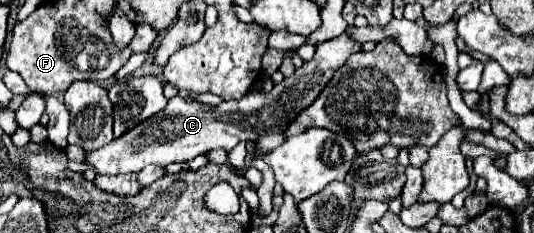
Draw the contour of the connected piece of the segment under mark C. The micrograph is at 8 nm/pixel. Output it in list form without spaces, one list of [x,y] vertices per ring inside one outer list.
[[[341,34],[327,42],[317,44],[315,56],[309,62],[303,62],[289,78],[281,84],[275,84],[271,92],[251,90],[241,100],[223,100],[219,106],[207,106],[203,102],[191,102],[181,96],[175,96],[163,108],[163,114],[147,118],[141,126],[127,130],[127,134],[115,138],[99,150],[85,150],[85,164],[93,166],[95,174],[127,174],[139,172],[147,164],[167,166],[171,162],[187,162],[199,154],[205,154],[215,148],[231,150],[241,140],[257,142],[261,136],[283,132],[283,126],[289,126],[311,102],[321,94],[323,86],[331,80],[335,70],[339,70],[345,60],[359,52],[361,44],[349,34]]]

